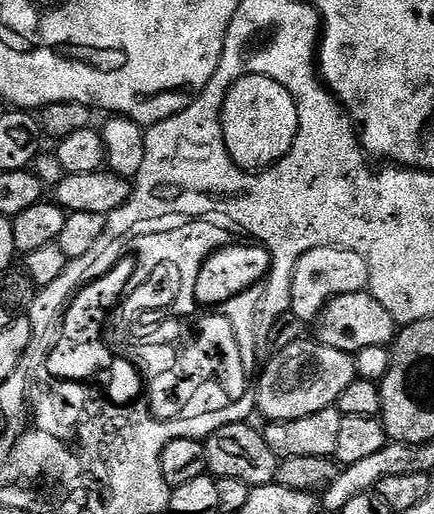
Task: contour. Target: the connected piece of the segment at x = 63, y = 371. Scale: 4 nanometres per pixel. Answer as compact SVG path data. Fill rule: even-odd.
M123 256L117 259L101 276L89 281L78 290L76 301L68 306L65 317L68 321L63 325L60 338L51 345L51 357L44 360L46 374L55 381L64 381L68 384L82 382L92 377L100 368L108 368L114 352L107 348L102 340L103 328L106 324L104 316L108 315L121 303L129 291L131 280L136 270L135 259ZM80 299L84 302L80 302Z

